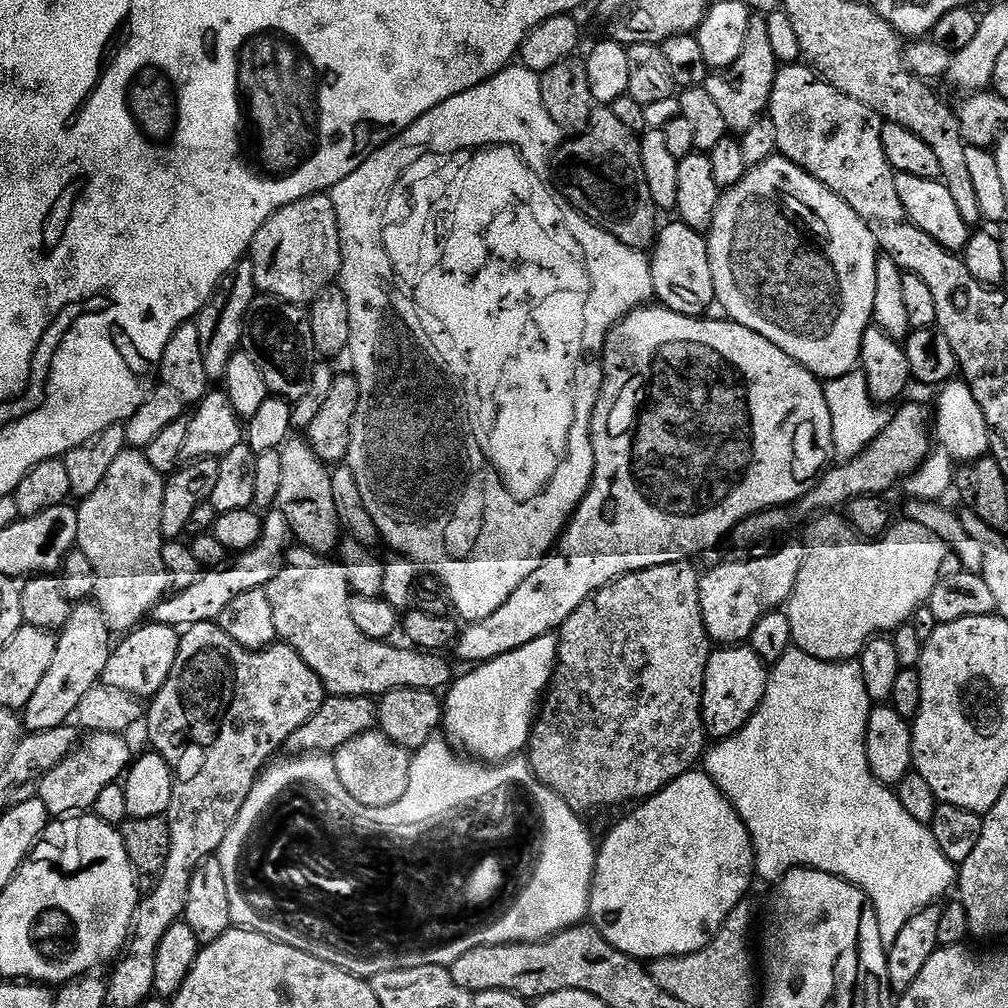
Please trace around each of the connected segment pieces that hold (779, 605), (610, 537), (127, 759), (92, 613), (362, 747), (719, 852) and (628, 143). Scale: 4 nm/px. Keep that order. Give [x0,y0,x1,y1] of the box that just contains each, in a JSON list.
[[700,548,800,646],[454,306,833,666],[38,732,134,818],[22,602,113,733],[334,730,411,808],[588,770,756,962],[550,106,658,250]]

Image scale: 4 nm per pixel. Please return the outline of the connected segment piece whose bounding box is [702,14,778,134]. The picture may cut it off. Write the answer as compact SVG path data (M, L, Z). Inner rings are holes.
M753 15L750 30L746 34L746 47L742 50L738 62L734 62L734 66L709 75L702 85L706 94L714 98L718 110L722 110L722 118L726 118L729 133L742 134L755 124L761 123L763 116L760 115L763 112L765 115L769 111L772 102L772 84L776 81L777 71L774 50L770 47L768 21L763 15Z

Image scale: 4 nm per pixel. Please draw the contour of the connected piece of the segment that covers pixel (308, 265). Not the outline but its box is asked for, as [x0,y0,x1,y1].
[250,194,340,305]

